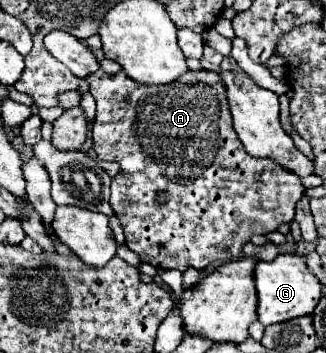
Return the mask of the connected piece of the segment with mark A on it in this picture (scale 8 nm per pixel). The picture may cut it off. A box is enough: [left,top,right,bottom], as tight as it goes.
[87,70,303,272]

